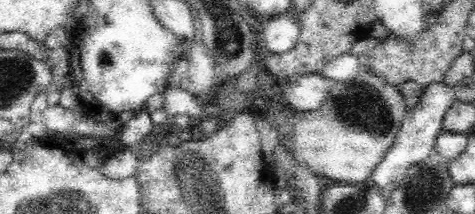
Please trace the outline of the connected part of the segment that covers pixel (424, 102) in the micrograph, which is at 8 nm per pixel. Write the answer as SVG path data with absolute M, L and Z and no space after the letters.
M431 83L424 87L415 106L406 111L393 146L387 148L387 154L384 154L370 176L369 180L373 180L375 186L388 193L402 181L406 170L411 165L417 165L424 158L429 157L429 152L433 150L439 132L442 130L443 119L455 99L454 88L445 83Z

